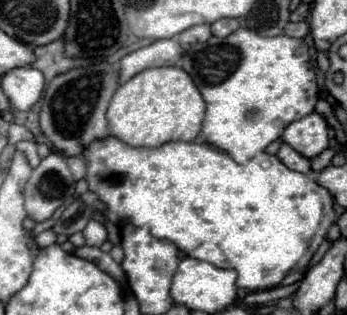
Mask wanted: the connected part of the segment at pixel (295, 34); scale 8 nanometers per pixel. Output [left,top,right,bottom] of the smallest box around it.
[285,22,309,38]

